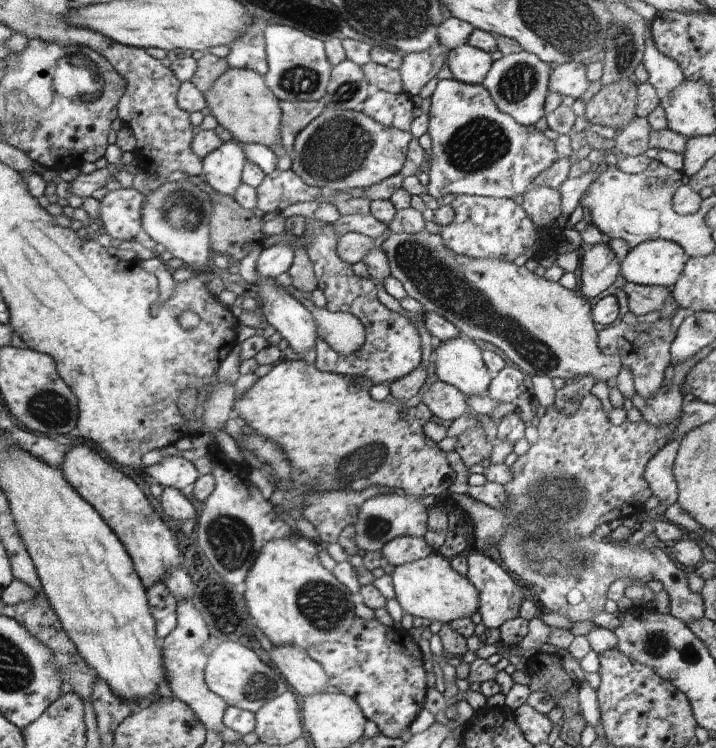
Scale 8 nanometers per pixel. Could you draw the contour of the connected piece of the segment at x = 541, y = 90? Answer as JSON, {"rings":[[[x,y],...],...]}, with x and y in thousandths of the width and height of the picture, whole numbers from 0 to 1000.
{"rings":[[[729,67],[691,80],[673,114],[682,119],[701,150],[716,155],[726,166],[744,167],[760,155],[760,134],[765,134],[763,126],[768,126],[768,102],[768,84],[749,75],[749,71]]]}

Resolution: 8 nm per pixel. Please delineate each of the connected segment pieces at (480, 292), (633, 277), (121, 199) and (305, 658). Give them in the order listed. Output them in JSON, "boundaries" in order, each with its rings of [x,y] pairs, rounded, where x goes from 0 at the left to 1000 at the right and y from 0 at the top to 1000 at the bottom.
{"boundaries":[[[[596,306],[582,311],[546,311],[531,329],[545,348],[546,369],[561,377],[568,396],[584,401],[594,417],[609,418],[627,428],[651,452],[683,457],[701,468],[721,491],[744,504],[810,505],[827,501],[831,511],[860,505],[867,492],[867,479],[845,475],[837,464],[835,434],[828,429],[824,404],[792,386],[781,376],[760,372],[754,362],[742,364],[735,354],[722,356],[698,344],[666,346],[626,332],[619,316],[602,313]]],[[[937,321],[899,322],[877,336],[865,362],[877,378],[937,385],[961,346],[955,333]]],[[[187,251],[154,255],[140,269],[140,286],[137,297],[144,303],[142,310],[165,321],[186,321],[198,306],[196,294],[197,278],[200,277],[201,261]]],[[[380,862],[376,878],[391,894],[402,914],[422,930],[451,926],[459,917],[459,906],[450,893],[448,885],[441,885],[430,872],[411,862]]]]}

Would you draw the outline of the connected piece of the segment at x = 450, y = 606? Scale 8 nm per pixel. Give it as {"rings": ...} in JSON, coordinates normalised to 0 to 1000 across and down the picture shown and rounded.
{"rings":[[[603,738],[595,746],[556,755],[546,769],[552,786],[552,801],[564,818],[578,825],[587,824],[598,829],[615,829],[628,834],[645,825],[658,825],[670,813],[670,791],[654,775],[652,769],[628,759],[628,751],[615,738]]]}

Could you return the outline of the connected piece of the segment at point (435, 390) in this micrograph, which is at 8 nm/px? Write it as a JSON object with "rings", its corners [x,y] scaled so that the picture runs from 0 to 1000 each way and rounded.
{"rings":[[[615,507],[591,528],[591,539],[615,561],[634,561],[655,548],[649,527],[633,513]]]}

